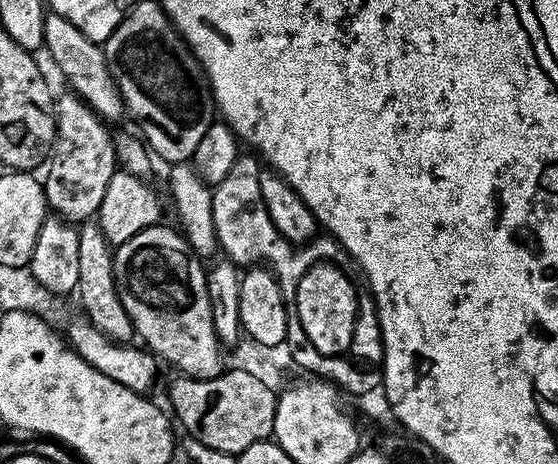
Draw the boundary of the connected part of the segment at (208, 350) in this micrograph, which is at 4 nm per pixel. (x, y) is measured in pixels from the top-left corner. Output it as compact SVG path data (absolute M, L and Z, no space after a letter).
M157 223L115 246L112 258L118 299L134 323L136 337L161 362L169 361L185 377L210 379L225 372L226 364L210 315L206 269L183 232L175 231Z

